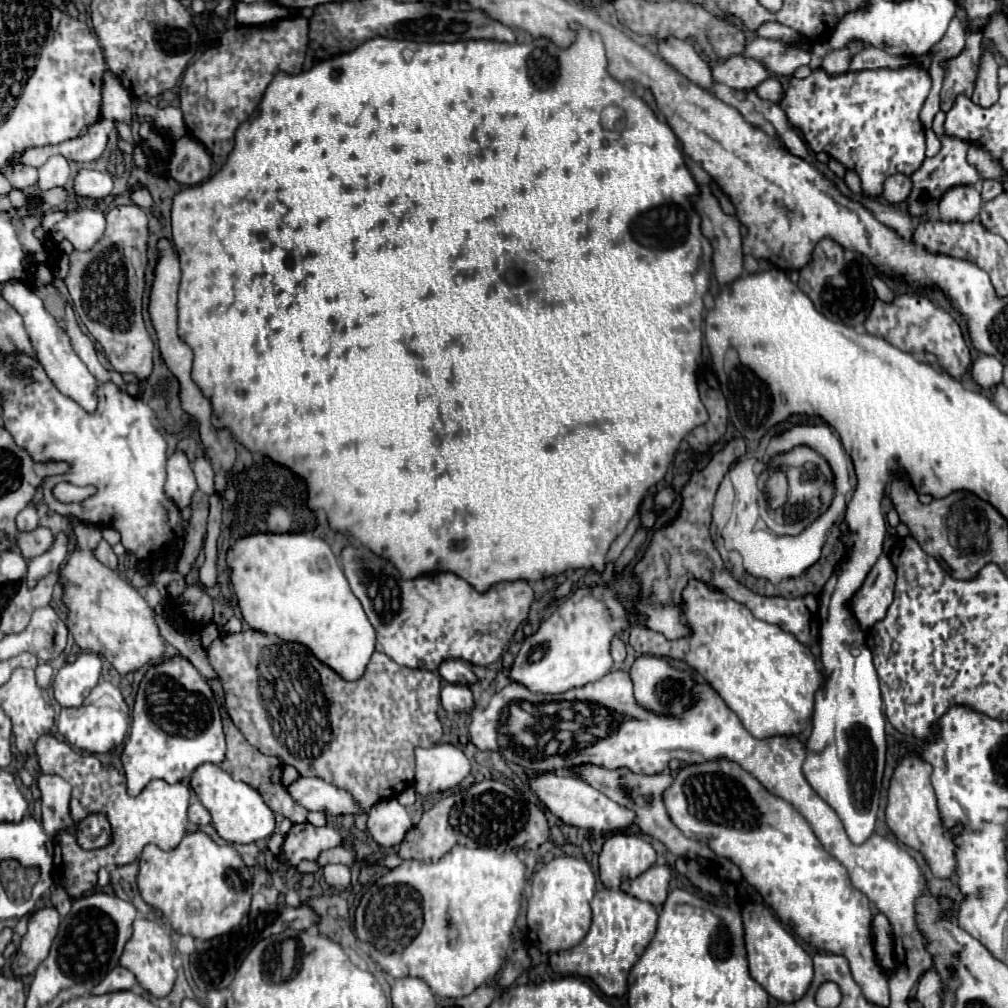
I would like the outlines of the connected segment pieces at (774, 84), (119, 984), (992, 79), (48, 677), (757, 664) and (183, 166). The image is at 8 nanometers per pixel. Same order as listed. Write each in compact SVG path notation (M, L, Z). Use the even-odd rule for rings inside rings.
M770 76L770 78L766 78L762 84L758 84L756 94L758 94L762 100L770 100L770 102L776 102L776 104L778 104L778 102L782 100L784 90L782 90L782 84L778 82L778 78Z
M116 966L94 990L92 994L108 994L108 992L118 992L118 990L132 990L136 986L136 976L122 968L122 966Z
M984 46L982 50L982 64L978 68L978 80L974 84L974 92L972 92L972 100L984 108L992 106L998 100L998 62L994 52Z
M40 662L36 668L36 682L40 688L50 688L52 684L52 666L46 662Z
M688 580L686 588L682 590L680 610L690 628L688 636L680 640L666 640L662 634L646 626L644 614L636 612L630 626L630 646L638 654L670 656L670 658L686 660L722 696L728 708L738 714L744 728L754 738L770 738L776 734L796 736L806 730L806 724L814 710L814 692L822 686L822 672L816 668L814 656L808 646L800 644L794 634L782 630L780 626L754 618L754 614L744 604L730 600L716 588L702 584L702 580Z
M182 136L174 142L174 152L170 158L170 176L184 184L194 186L210 176L212 158L198 140L190 136Z

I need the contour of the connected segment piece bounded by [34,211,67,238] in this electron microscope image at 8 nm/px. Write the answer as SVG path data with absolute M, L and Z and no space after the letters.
M50 211L43 213L43 219L39 226L34 230L34 235L38 238L43 237L43 234L46 234L56 222L62 220L66 216L66 211Z

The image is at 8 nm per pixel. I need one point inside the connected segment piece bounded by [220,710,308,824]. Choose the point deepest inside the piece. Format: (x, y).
(243, 761)

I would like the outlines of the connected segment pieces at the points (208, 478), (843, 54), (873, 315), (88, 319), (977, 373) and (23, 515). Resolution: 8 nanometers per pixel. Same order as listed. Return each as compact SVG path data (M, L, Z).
M196 458L194 462L194 476L198 480L198 490L204 494L214 494L214 470L206 458Z
M852 42L852 44L850 44L848 48L844 48L844 50L832 50L832 52L828 52L828 56L824 58L822 68L824 68L826 72L830 72L830 76L838 76L838 74L842 74L842 72L848 72L848 64L850 64L852 56L854 56L856 52L860 52L860 50L862 50L860 42Z
M902 294L902 296L896 296L894 302L890 302L890 304L876 300L864 326L870 334L882 336L884 340L888 340L890 344L894 344L896 348L900 348L908 354L914 354L914 356L920 356L926 352L934 354L938 358L940 368L944 372L948 372L952 378L960 378L972 362L970 348L968 348L956 320L946 310L934 306L926 296Z
M114 206L106 212L106 230L102 238L86 252L70 254L70 272L64 280L74 310L88 332L104 346L110 362L118 362L120 372L130 372L138 380L152 372L152 340L142 322L142 294L146 268L148 218L136 206Z
M980 354L978 360L972 364L972 378L984 390L1002 382L1002 364L994 356Z
M30 502L16 518L16 524L20 530L34 530L38 526L38 510L34 506L34 502Z

